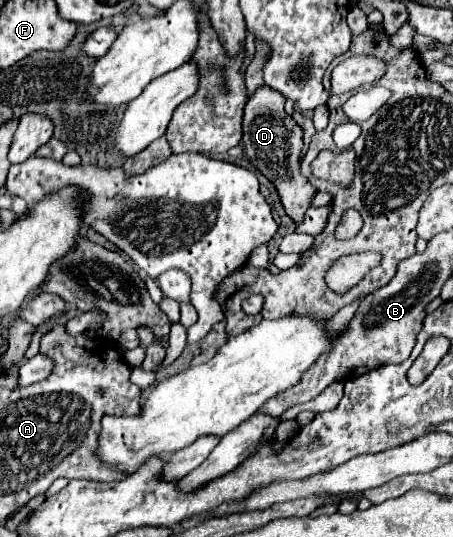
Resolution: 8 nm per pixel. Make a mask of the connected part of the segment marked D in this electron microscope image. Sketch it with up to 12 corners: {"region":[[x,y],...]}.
{"region":[[276,89],[244,109],[244,155],[304,221],[312,183],[300,173],[302,127]]}

